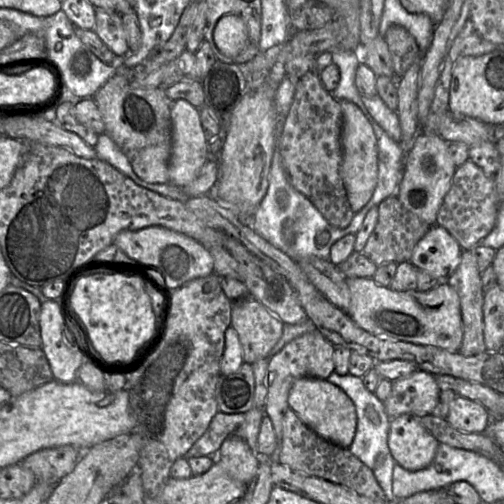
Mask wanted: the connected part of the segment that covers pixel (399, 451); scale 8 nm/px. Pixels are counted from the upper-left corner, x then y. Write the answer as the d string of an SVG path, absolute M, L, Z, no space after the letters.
M409 414L390 420L387 443L395 462L409 471L429 466L440 444L416 416Z

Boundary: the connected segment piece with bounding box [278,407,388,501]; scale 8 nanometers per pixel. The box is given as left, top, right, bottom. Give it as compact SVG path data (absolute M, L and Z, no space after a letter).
M290 407L286 410L283 418L278 462L298 473L316 476L345 486L370 499L388 501L373 471L368 466L353 455L348 448L333 444L316 434L301 421Z

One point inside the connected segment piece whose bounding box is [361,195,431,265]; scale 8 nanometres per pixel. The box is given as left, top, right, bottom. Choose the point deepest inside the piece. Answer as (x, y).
(397, 232)

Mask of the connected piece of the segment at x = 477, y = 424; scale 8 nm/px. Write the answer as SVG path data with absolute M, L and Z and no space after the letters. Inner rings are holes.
M457 395L451 402L446 421L467 433L484 432L490 424L490 413L480 403Z

